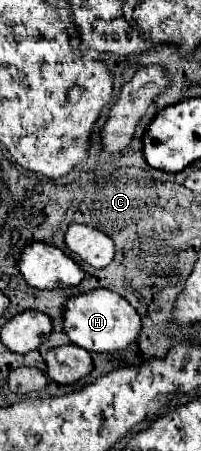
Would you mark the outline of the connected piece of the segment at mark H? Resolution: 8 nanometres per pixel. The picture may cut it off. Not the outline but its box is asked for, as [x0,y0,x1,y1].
[64,290,142,352]

